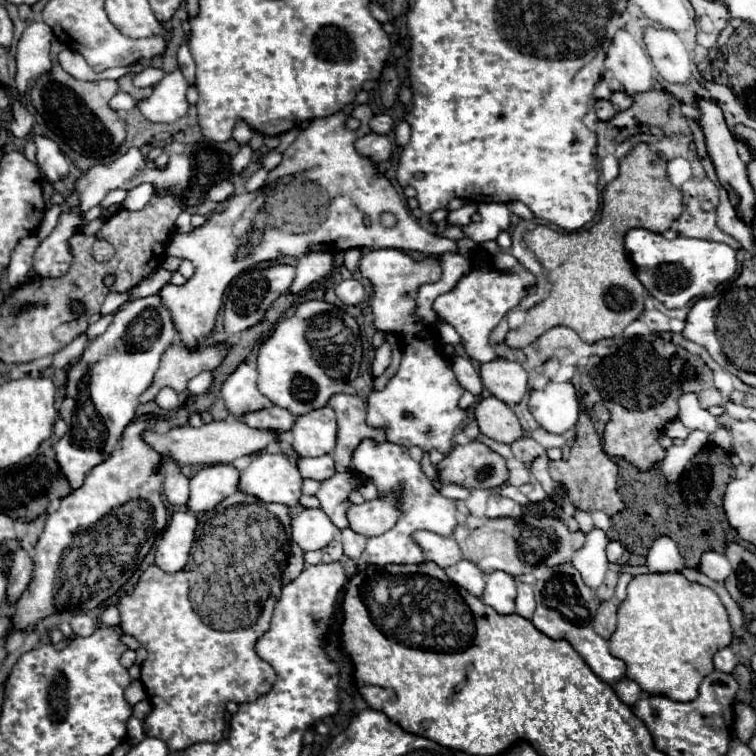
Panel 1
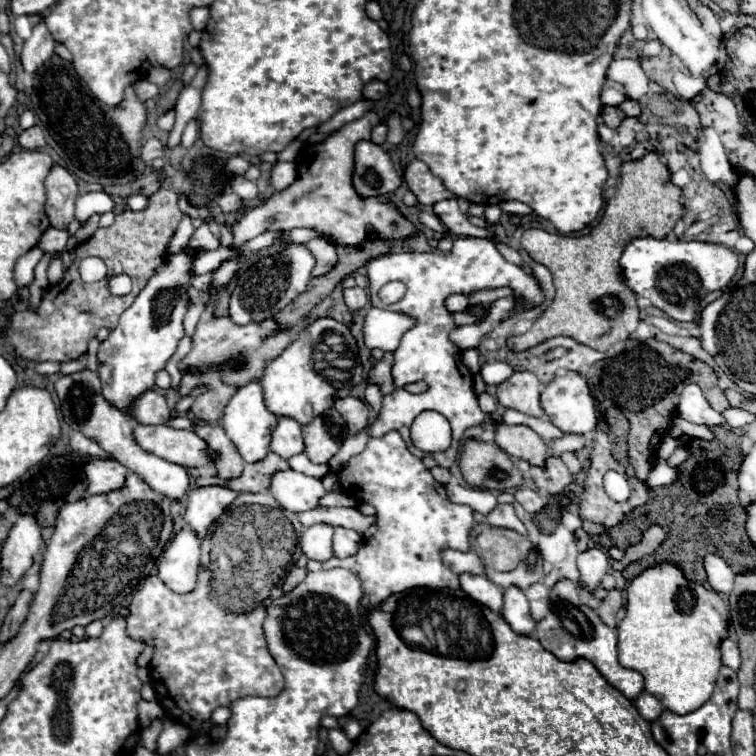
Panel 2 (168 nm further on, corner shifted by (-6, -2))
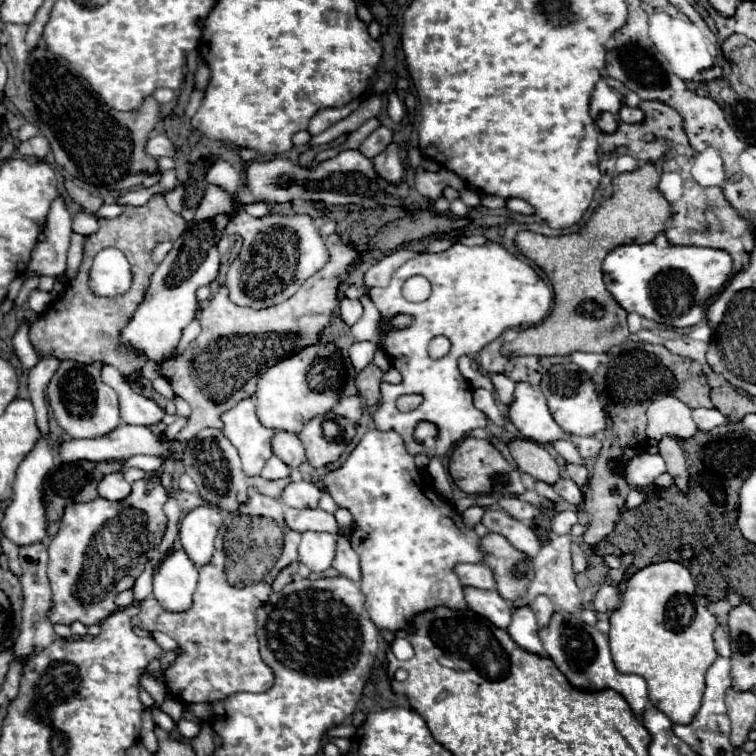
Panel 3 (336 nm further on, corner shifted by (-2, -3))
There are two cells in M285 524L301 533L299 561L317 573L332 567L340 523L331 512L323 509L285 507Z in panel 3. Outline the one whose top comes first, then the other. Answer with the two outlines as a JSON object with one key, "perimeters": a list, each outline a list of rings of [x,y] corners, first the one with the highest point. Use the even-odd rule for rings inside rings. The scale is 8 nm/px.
{"perimeters":[[[[285,507],[285,524],[292,530],[303,533],[304,531],[326,532],[339,534],[340,523],[331,512],[323,509],[294,509]]],[[[304,531],[299,543],[299,561],[317,573],[332,567],[338,534]]]]}

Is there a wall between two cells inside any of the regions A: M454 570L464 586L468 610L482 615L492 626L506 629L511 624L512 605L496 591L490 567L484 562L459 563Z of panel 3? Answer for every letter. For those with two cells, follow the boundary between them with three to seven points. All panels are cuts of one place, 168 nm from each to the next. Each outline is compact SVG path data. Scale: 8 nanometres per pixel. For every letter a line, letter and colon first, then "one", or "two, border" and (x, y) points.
A: two, border (464, 586), (470, 585), (477, 588), (495, 590)

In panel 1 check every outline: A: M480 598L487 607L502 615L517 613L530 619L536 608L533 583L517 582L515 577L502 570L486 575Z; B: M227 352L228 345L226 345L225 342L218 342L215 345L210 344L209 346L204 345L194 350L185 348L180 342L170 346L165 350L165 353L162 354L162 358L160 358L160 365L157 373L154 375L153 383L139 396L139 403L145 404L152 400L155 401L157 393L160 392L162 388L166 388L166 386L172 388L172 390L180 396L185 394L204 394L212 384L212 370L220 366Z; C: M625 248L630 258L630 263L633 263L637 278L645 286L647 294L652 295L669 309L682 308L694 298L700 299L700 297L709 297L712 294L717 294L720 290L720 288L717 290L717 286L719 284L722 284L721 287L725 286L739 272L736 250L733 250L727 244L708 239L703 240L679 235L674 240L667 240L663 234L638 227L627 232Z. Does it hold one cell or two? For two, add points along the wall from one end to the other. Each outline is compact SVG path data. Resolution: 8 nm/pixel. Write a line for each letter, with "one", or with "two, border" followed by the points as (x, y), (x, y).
A: two, border (517, 582), (515, 584), (514, 597), (515, 612)
B: two, border (211, 371), (204, 370), (197, 373), (187, 383), (187, 393)
C: one

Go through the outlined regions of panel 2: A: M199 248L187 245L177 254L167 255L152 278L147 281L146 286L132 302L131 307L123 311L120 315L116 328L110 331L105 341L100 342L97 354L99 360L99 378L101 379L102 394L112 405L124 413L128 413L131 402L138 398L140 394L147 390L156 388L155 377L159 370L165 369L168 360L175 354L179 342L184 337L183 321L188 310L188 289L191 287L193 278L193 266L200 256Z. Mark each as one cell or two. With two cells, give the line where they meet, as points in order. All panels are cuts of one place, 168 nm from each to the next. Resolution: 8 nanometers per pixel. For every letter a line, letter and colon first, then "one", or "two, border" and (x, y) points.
A: one

